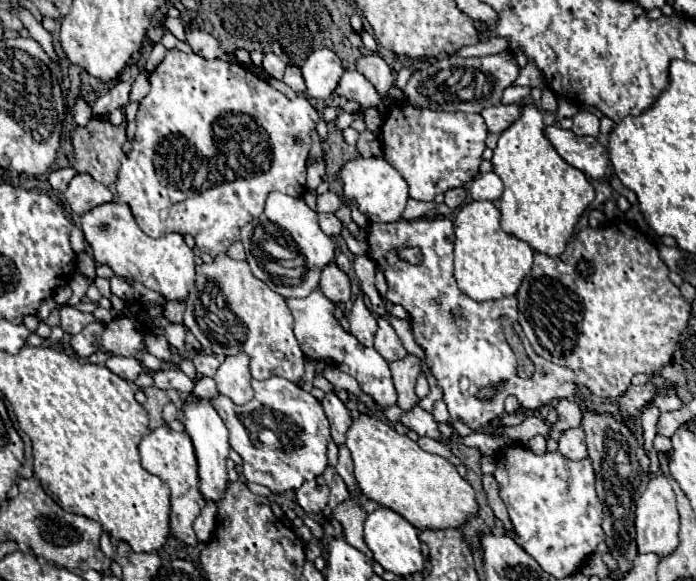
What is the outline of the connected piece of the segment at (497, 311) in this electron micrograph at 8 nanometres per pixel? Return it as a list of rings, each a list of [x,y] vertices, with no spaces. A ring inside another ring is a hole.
[[[434,218],[434,220],[398,220],[392,224],[370,224],[366,228],[366,246],[368,246],[368,254],[370,260],[384,272],[386,282],[388,282],[388,292],[384,296],[384,300],[388,304],[400,304],[406,308],[406,312],[410,314],[410,326],[412,326],[412,334],[416,344],[424,350],[426,354],[426,362],[428,368],[432,370],[432,374],[436,376],[436,380],[440,382],[442,390],[444,390],[444,402],[448,406],[448,412],[454,420],[462,420],[464,424],[468,424],[472,430],[480,430],[482,424],[496,420],[502,416],[504,410],[504,400],[506,396],[516,396],[520,402],[522,410],[538,410],[544,404],[552,404],[554,400],[562,400],[562,398],[576,398],[578,386],[576,386],[576,376],[574,372],[570,372],[568,368],[562,368],[558,364],[552,364],[544,358],[540,358],[532,348],[530,342],[526,340],[524,332],[518,326],[518,310],[516,310],[516,296],[506,296],[500,300],[490,300],[490,302],[476,302],[472,298],[468,298],[460,288],[458,282],[454,280],[452,274],[452,248],[454,248],[454,224],[450,218]],[[404,246],[414,246],[422,252],[422,262],[420,264],[410,264],[404,258],[400,258],[400,250]],[[508,316],[516,334],[520,336],[528,358],[534,362],[536,372],[530,378],[520,378],[516,374],[516,356],[510,348],[510,344],[506,342],[504,336],[504,328],[500,318]],[[502,382],[502,388],[488,400],[478,398],[476,394],[482,388],[488,386],[498,386]]]

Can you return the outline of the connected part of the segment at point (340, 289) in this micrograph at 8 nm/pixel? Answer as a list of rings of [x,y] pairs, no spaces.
[[[332,262],[322,270],[322,280],[320,280],[320,292],[332,300],[334,304],[346,304],[352,296],[350,292],[350,280],[348,276],[338,270],[338,266]]]

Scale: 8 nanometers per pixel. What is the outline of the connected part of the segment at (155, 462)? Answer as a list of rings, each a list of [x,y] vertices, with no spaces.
[[[164,424],[142,438],[138,452],[142,466],[170,486],[170,534],[188,546],[198,546],[192,522],[200,514],[204,498],[198,488],[198,460],[194,460],[194,446],[190,444],[190,436],[186,436],[186,432],[174,432]]]

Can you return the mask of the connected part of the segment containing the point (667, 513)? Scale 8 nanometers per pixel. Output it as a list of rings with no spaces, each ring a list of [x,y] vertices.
[[[662,474],[652,476],[646,492],[636,502],[636,544],[638,544],[638,552],[642,552],[642,554],[654,552],[660,558],[668,556],[678,546],[676,496],[672,492],[672,486],[670,486],[668,478],[662,476]]]

